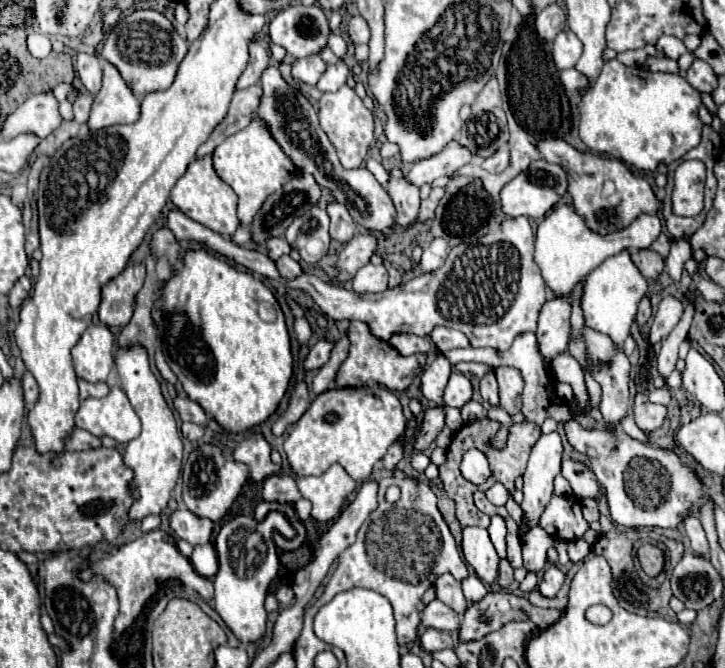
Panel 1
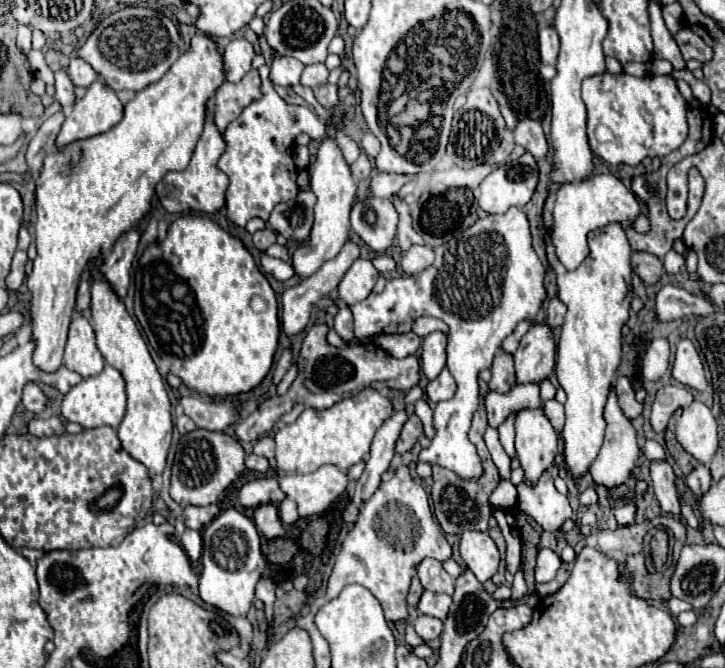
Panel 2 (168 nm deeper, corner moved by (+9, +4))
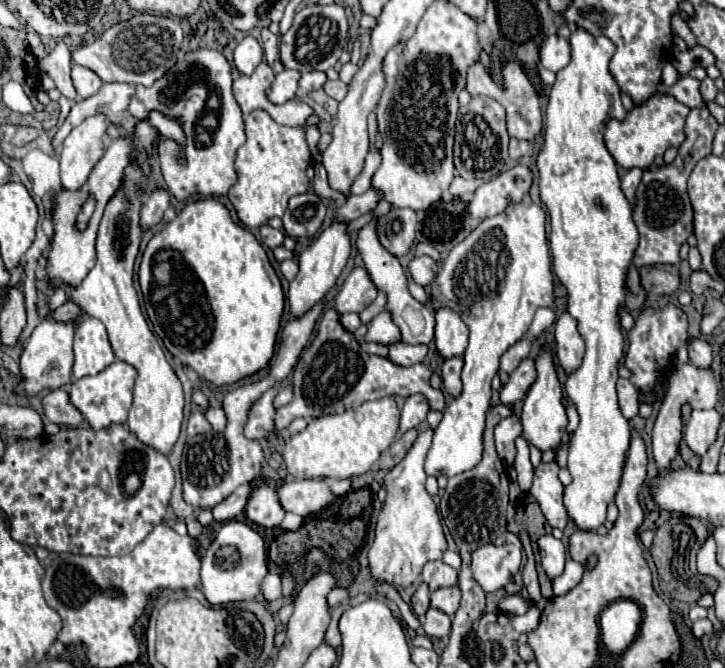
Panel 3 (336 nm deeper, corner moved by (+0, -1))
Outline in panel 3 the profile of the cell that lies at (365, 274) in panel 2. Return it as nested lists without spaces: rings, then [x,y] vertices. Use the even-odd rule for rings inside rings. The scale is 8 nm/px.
[[[354,268],[350,276],[344,280],[334,298],[334,308],[338,314],[346,312],[362,312],[370,306],[378,296],[376,286],[370,282],[370,276],[364,268]]]

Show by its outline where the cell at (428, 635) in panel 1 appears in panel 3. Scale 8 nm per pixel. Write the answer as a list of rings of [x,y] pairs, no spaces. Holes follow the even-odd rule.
[[[428,608],[422,628],[430,638],[444,638],[450,634],[450,616],[438,608]]]

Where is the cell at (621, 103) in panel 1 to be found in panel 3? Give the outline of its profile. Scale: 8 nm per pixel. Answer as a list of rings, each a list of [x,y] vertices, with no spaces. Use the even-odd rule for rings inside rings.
[[[654,94],[644,104],[636,106],[626,120],[610,120],[606,126],[606,148],[614,156],[616,164],[630,170],[630,168],[646,168],[654,162],[656,156],[662,156],[670,146],[680,146],[684,142],[684,122],[690,108],[680,104],[670,94]]]

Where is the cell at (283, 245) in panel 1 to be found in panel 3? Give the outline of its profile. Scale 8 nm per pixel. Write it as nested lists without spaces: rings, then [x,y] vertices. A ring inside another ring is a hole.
[[[264,224],[264,226],[260,226],[260,240],[268,248],[276,248],[276,246],[282,246],[284,232],[282,230],[276,230],[276,228],[268,226],[268,224]]]

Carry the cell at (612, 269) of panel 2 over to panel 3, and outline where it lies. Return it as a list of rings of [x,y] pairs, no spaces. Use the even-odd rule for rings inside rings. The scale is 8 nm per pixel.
[[[574,30],[570,36],[572,60],[566,68],[556,74],[556,82],[550,92],[550,102],[544,118],[544,144],[538,152],[538,174],[540,174],[540,196],[550,212],[550,250],[552,268],[558,280],[568,288],[568,312],[578,322],[578,332],[584,336],[586,352],[582,366],[568,376],[566,394],[580,414],[580,424],[570,440],[568,472],[572,482],[564,488],[564,508],[570,520],[582,532],[596,532],[606,522],[608,504],[620,486],[626,452],[630,446],[630,424],[618,410],[616,380],[618,360],[624,354],[624,338],[620,332],[618,308],[624,306],[624,282],[632,262],[634,250],[638,248],[638,230],[632,220],[632,206],[620,190],[618,166],[604,146],[604,128],[616,118],[624,120],[626,110],[620,100],[618,84],[614,82],[608,64],[614,54],[614,44],[608,38],[590,38],[584,30]]]

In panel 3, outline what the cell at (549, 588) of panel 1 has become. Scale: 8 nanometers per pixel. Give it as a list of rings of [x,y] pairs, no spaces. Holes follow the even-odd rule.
[[[544,534],[538,538],[538,552],[540,552],[540,562],[542,568],[546,570],[548,578],[556,578],[564,570],[564,560],[566,560],[566,548],[564,544],[554,538],[552,534]]]

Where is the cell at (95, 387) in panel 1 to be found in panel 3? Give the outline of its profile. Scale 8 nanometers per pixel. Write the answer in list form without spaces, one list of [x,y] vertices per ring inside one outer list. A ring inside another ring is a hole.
[[[56,288],[56,292],[50,298],[48,314],[42,318],[42,322],[34,328],[30,342],[24,348],[24,354],[20,358],[20,372],[22,382],[18,386],[18,392],[26,396],[36,396],[42,388],[70,388],[72,382],[72,338],[76,330],[76,322],[58,322],[54,320],[54,310],[62,304],[66,304],[68,296],[64,288]]]

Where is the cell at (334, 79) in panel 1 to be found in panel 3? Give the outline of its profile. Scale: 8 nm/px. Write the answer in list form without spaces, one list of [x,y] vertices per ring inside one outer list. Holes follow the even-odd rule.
[[[306,72],[306,74],[300,76],[298,86],[308,94],[308,92],[314,92],[320,86],[324,86],[324,82],[326,82],[326,74],[324,72]]]

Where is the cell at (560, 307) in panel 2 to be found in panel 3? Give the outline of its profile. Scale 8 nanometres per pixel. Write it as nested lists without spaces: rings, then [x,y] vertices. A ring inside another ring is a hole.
[[[564,312],[556,320],[554,338],[556,338],[556,348],[558,348],[556,354],[558,354],[558,360],[560,360],[560,366],[566,374],[572,374],[582,362],[584,342],[582,342],[582,336],[578,334],[574,318],[570,318],[568,312]]]

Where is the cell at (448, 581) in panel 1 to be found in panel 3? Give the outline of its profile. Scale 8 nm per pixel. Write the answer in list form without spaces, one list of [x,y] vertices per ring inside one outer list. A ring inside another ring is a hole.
[[[442,560],[428,562],[422,570],[422,582],[430,586],[430,590],[438,590],[442,586],[454,586],[458,582],[458,572],[450,566],[446,566]]]

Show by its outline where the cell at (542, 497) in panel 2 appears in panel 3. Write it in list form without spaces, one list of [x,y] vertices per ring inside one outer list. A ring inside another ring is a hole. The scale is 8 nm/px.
[[[554,460],[540,464],[534,470],[534,484],[530,488],[530,494],[540,504],[540,510],[550,526],[556,526],[560,530],[568,524],[568,514],[562,506],[562,490],[564,486],[558,480],[558,464]]]

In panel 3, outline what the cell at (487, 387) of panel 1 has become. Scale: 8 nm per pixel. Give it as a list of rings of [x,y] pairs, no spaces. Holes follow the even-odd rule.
[[[512,414],[510,418],[504,418],[496,428],[494,428],[494,438],[496,438],[496,450],[500,460],[506,466],[514,464],[516,458],[516,438],[522,436],[522,424],[518,422],[518,416]]]

